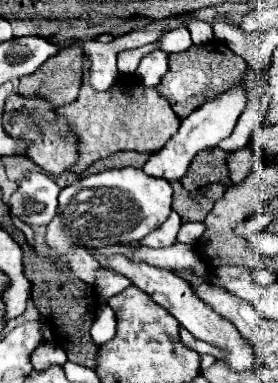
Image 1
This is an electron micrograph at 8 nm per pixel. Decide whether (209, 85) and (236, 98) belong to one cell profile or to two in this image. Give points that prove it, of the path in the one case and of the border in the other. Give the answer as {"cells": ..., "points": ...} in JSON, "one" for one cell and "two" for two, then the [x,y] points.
{"cells":"two","points":[[187,118],[194,110],[203,106],[206,102],[211,102],[214,98],[219,98],[222,94],[228,93],[228,90],[236,87],[244,77]]}

